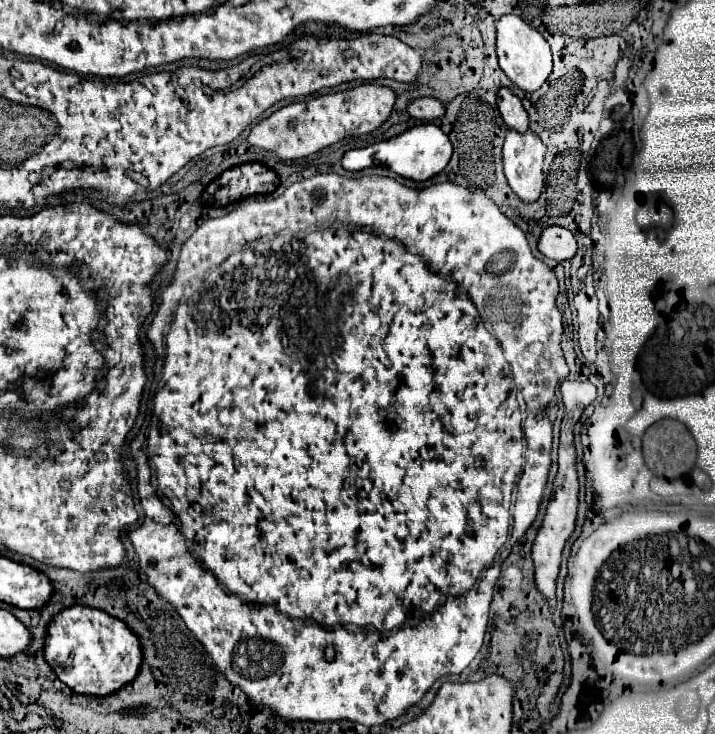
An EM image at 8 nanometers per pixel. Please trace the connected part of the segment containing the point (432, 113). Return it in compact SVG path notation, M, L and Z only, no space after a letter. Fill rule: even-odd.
M419 98L407 106L407 112L417 120L437 120L445 116L445 104L435 98Z

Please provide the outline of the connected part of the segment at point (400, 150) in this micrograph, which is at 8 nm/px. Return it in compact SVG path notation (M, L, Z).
M421 124L421 126L409 128L407 132L395 136L395 138L345 152L341 158L341 166L345 170L353 172L353 170L363 170L373 164L383 164L403 178L421 182L421 180L427 180L427 178L439 174L447 166L447 162L451 158L451 150L453 150L451 142L449 142L447 134L441 132L441 128L437 128L435 124Z

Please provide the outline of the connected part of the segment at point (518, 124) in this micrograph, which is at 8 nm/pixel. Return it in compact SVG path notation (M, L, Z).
M501 88L497 94L497 108L503 116L503 122L507 128L513 128L515 132L527 132L529 122L527 122L527 112L517 96L513 96L507 88Z

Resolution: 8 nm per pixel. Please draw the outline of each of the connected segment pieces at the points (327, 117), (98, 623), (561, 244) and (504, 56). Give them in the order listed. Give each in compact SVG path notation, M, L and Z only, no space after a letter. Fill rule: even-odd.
M361 84L345 92L333 92L311 100L301 100L283 106L277 112L273 112L269 118L257 122L251 128L247 142L255 148L277 154L281 160L305 158L313 152L319 152L321 148L339 142L349 134L361 136L373 132L389 118L393 102L395 102L395 92L387 86L377 86L377 84Z
M71 606L59 612L47 628L43 652L59 680L77 694L113 694L121 686L131 684L141 668L141 642L137 636L115 616L89 606Z
M549 226L539 238L539 252L557 262L571 260L577 254L577 240L569 230L561 226Z
M509 14L497 22L497 56L501 70L523 92L539 90L551 74L551 48L547 40L519 16Z

